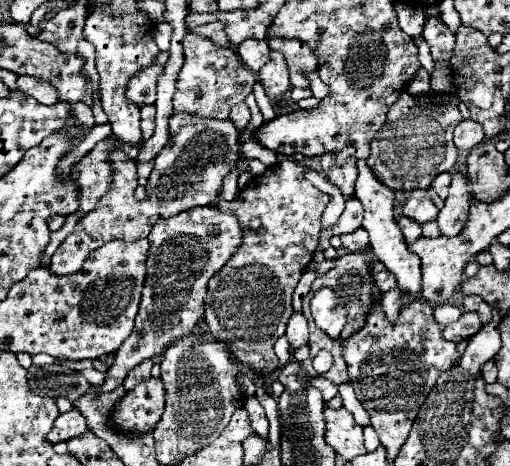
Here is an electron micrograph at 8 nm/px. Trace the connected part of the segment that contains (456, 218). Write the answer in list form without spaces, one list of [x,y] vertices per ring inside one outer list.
[[[461,173],[453,175],[451,187],[449,187],[449,197],[445,199],[445,205],[437,215],[437,223],[439,223],[443,237],[457,237],[461,233],[461,229],[465,227],[465,223],[469,221],[471,197],[469,197],[467,189],[463,187],[463,181],[467,181],[467,177],[463,177]]]

